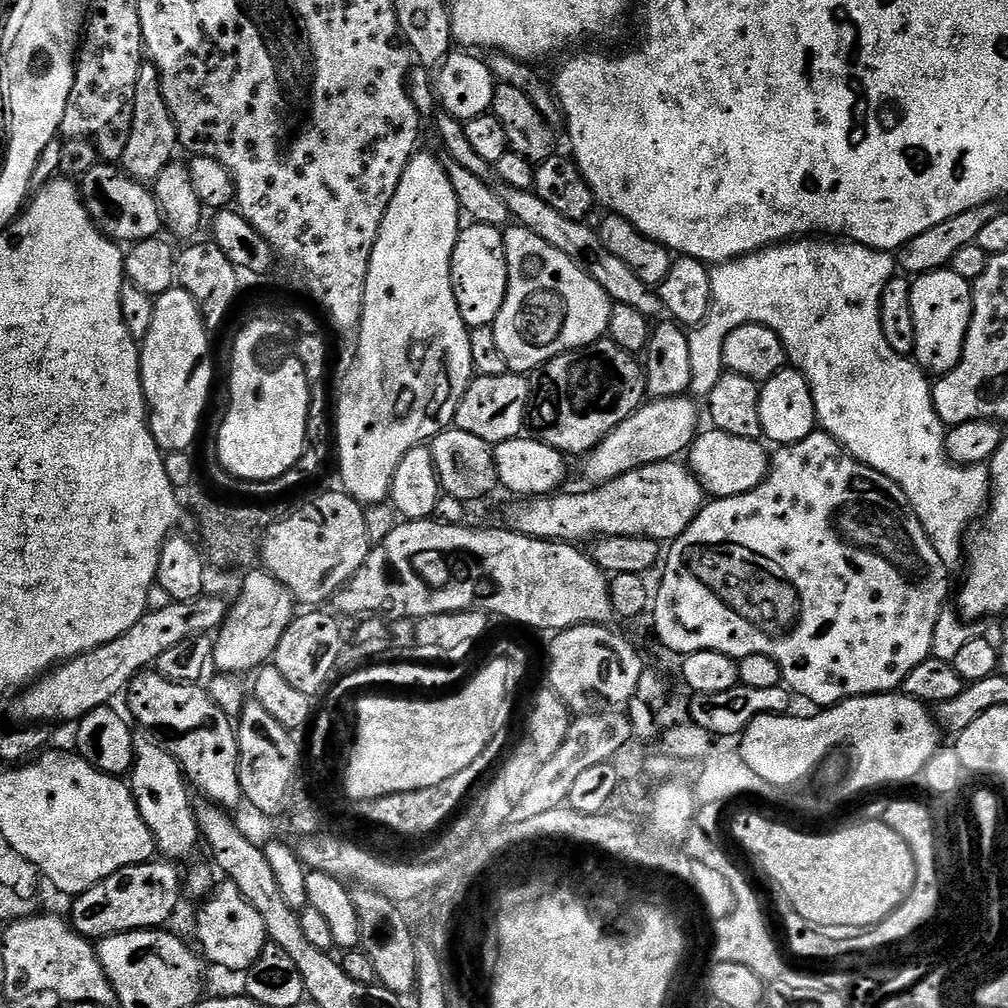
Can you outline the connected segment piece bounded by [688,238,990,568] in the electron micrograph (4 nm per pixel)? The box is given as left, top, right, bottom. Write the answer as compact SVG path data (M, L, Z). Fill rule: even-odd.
M797 238L715 265L711 269L710 310L702 323L688 332L690 392L693 397L707 398L714 386L718 386L718 378L725 371L723 344L732 331L747 324L757 324L776 332L791 367L801 372L810 386L817 425L831 434L855 460L878 470L878 474L899 486L912 515L918 518L930 538L937 561L943 567L945 564L952 568L959 560L961 563L965 555L968 523L978 519L980 511L983 508L985 511L989 503L990 472L985 465L962 466L945 456L946 426L934 410L929 377L915 359L890 350L886 334L882 334L882 290L897 272L898 260L893 253L878 252L865 244L833 242L828 238Z

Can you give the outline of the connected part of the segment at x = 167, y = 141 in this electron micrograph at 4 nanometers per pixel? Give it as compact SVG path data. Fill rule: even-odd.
M145 62L138 70L138 90L134 94L134 122L130 126L130 138L126 142L122 167L129 176L138 181L154 182L165 166L173 163L175 156L172 155L175 152L178 152L176 123L166 106L156 65Z

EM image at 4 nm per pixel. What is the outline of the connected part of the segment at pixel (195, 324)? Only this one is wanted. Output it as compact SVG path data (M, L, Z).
M173 286L155 297L154 322L150 322L150 334L139 345L140 381L144 387L144 402L148 406L148 427L161 453L187 452L193 446L200 432L200 419L204 416L204 407L208 404L208 395L212 392L212 356L208 353L210 333L202 322L202 314L179 286Z

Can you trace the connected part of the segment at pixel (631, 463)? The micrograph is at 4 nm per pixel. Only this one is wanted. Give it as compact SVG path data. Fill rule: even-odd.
M685 394L674 398L662 398L661 400L649 399L641 404L630 418L626 418L614 431L606 434L606 438L602 438L602 442L598 442L598 446L594 446L592 451L583 457L584 476L589 480L587 483L592 486L605 484L608 480L618 478L630 470L638 470L647 464L676 460L680 458L683 452L685 455L691 449L693 440L696 439L702 428L700 425L702 408L701 405L699 408L695 403L699 404L691 395Z

